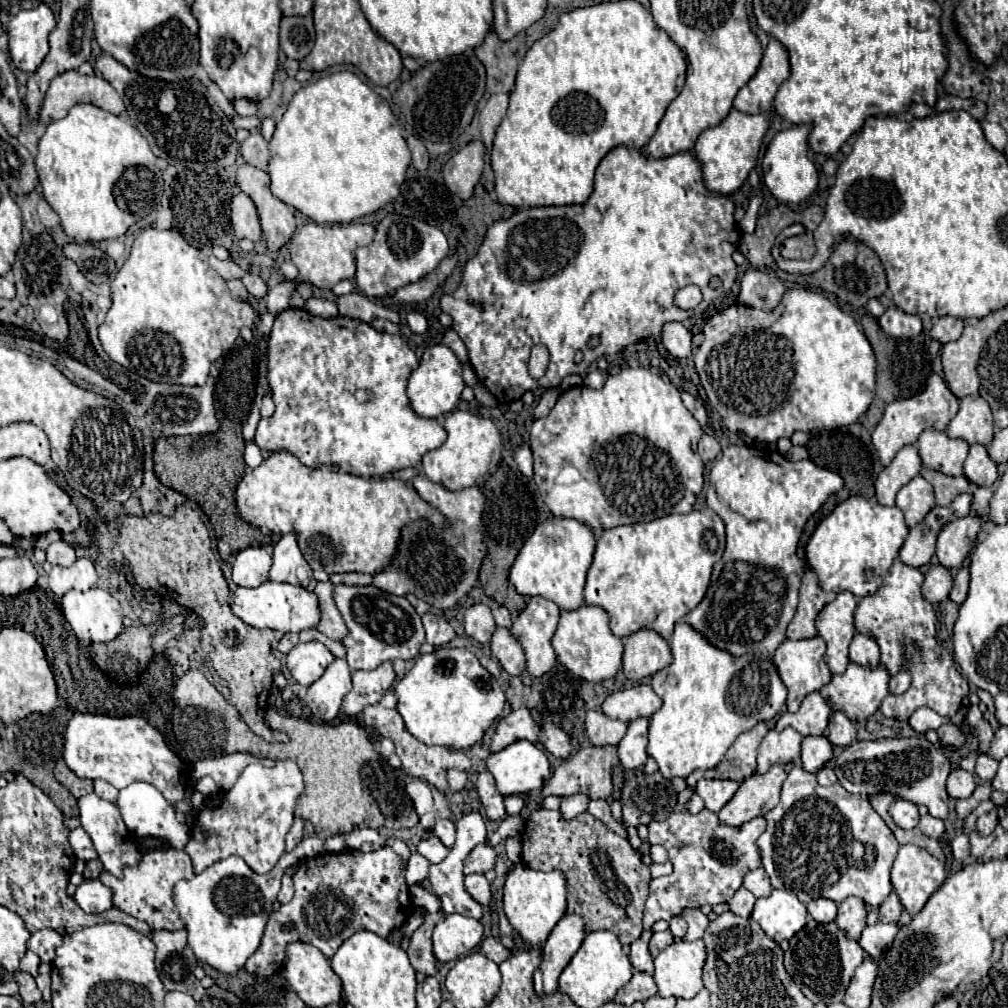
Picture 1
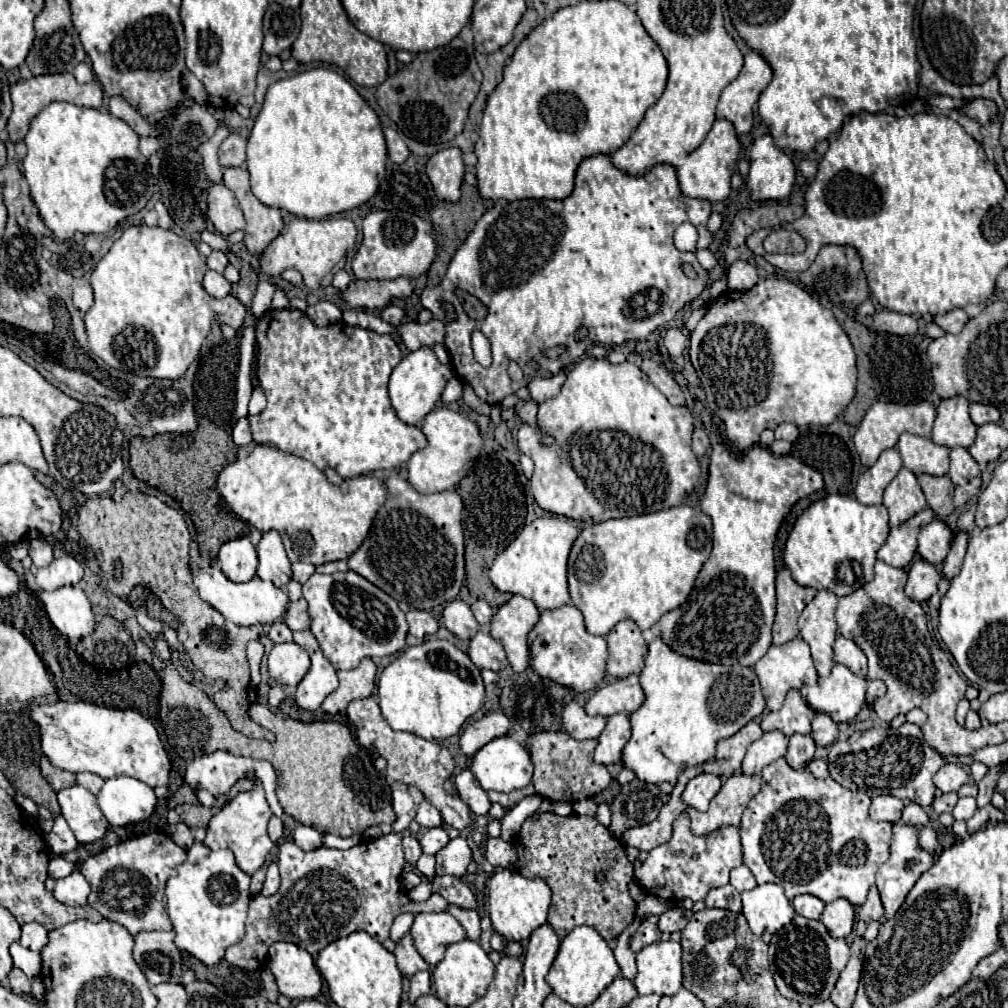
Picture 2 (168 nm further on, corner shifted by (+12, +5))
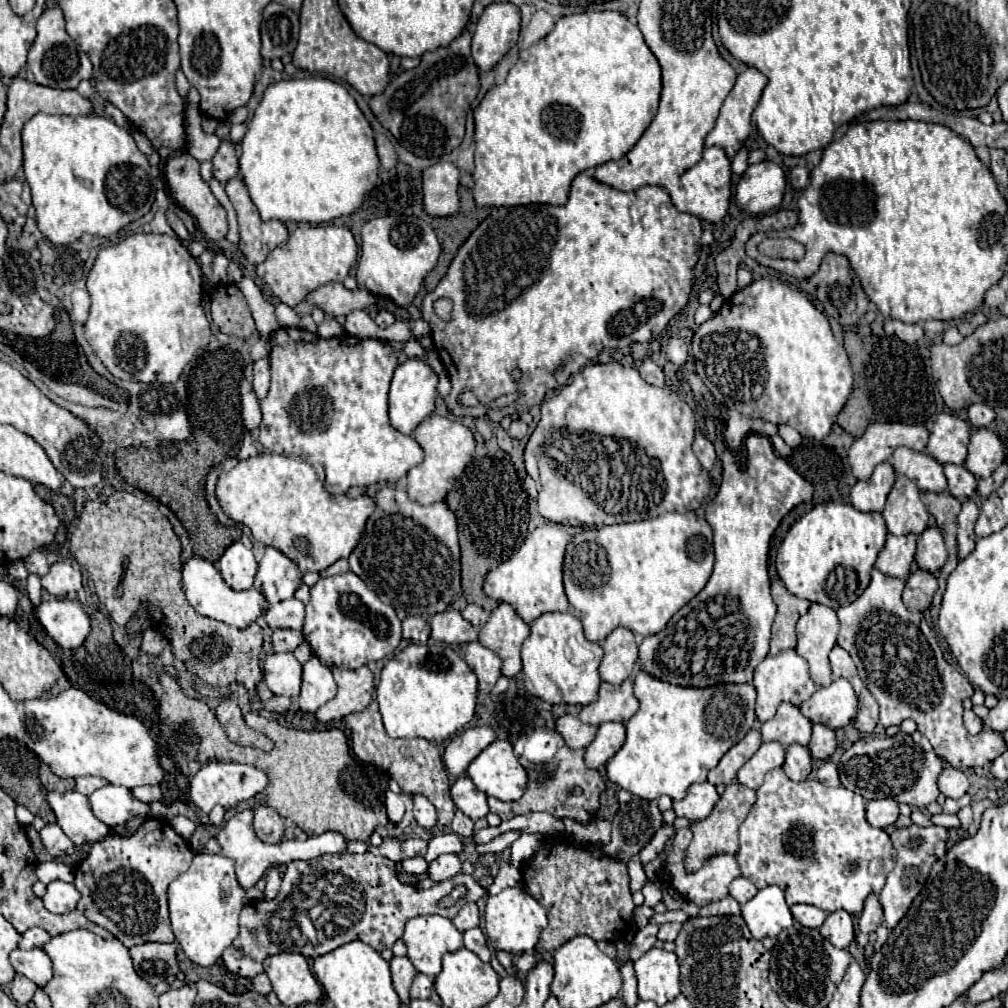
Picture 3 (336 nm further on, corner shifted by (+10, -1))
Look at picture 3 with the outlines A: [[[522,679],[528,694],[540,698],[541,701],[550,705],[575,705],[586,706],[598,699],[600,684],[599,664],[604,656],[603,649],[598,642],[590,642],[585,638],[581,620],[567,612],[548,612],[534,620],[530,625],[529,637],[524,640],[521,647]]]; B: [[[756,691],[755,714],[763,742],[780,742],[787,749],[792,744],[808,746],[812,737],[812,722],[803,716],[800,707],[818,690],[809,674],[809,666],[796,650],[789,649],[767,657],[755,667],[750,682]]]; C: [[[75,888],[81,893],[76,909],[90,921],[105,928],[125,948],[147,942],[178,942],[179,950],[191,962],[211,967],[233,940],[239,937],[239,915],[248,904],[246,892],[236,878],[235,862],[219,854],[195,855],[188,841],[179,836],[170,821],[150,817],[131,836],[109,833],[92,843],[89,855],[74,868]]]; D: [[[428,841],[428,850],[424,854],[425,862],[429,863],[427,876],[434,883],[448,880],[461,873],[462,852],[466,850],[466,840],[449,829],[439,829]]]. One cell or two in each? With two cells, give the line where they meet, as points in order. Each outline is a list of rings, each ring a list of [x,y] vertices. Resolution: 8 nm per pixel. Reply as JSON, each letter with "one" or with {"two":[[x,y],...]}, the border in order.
{"A":"one","B":{"two":[[799,707],[790,702],[783,701],[776,708],[774,714],[759,725]]},"C":{"two":[[195,855],[188,867],[167,887],[170,930],[176,940]]},"D":{"two":[[460,856],[452,852],[442,853],[429,863]]}}

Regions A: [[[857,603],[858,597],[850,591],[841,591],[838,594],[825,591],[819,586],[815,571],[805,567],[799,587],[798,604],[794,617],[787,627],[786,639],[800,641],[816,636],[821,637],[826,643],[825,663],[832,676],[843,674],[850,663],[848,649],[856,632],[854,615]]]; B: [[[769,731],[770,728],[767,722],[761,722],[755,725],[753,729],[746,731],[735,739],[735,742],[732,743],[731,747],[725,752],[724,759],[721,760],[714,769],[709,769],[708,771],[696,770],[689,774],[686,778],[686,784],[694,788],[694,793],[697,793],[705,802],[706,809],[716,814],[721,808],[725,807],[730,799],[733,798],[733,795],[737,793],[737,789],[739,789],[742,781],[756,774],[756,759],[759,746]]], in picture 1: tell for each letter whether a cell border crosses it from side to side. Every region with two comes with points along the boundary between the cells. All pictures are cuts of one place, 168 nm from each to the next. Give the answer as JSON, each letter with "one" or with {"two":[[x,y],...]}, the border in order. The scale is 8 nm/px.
{"A":{"two":[[836,594],[815,617],[814,624],[818,635]]},"B":{"two":[[740,783],[731,779],[702,778],[695,787]]}}

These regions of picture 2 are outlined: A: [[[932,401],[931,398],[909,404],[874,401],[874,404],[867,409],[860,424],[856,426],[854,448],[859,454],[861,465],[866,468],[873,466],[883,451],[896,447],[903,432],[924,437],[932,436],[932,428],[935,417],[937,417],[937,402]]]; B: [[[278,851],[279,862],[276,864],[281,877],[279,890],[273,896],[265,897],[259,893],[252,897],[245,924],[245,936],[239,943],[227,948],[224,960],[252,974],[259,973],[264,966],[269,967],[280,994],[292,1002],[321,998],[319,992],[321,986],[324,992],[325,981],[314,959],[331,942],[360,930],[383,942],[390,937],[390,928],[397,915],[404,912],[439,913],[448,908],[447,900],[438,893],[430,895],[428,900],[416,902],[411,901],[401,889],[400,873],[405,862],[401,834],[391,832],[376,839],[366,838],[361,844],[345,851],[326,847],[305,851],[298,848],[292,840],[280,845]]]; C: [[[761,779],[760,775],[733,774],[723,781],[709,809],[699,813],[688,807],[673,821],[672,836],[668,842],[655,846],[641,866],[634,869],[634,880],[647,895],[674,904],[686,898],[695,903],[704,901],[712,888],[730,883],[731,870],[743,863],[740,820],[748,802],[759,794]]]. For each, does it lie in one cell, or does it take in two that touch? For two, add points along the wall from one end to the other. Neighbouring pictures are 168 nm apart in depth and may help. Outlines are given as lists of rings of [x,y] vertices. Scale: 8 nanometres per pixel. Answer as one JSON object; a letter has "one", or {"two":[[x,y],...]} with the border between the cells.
{"A":"one","B":{"two":[[313,959],[299,945],[289,941],[278,940],[268,949],[265,965]]},"C":{"two":[[686,811],[689,817],[689,828],[697,835],[703,835],[726,824],[739,827]]}}

